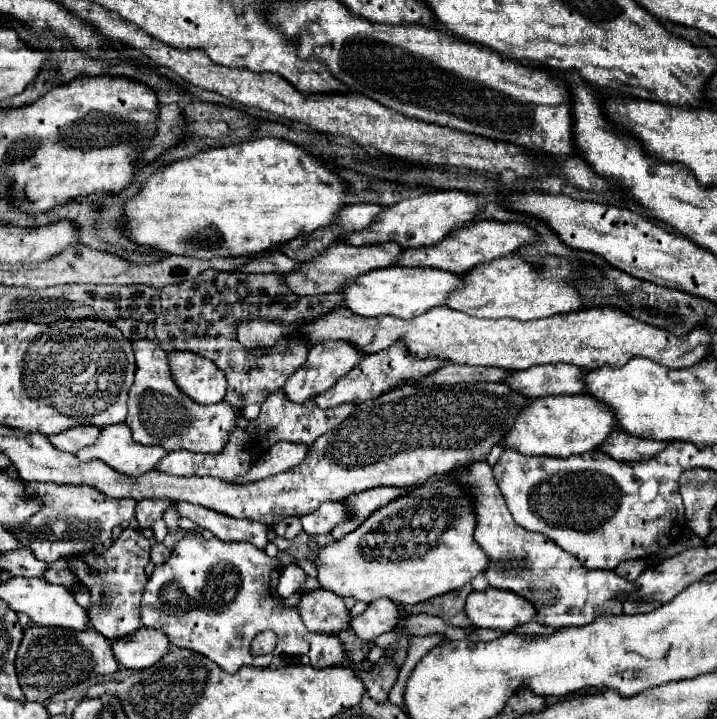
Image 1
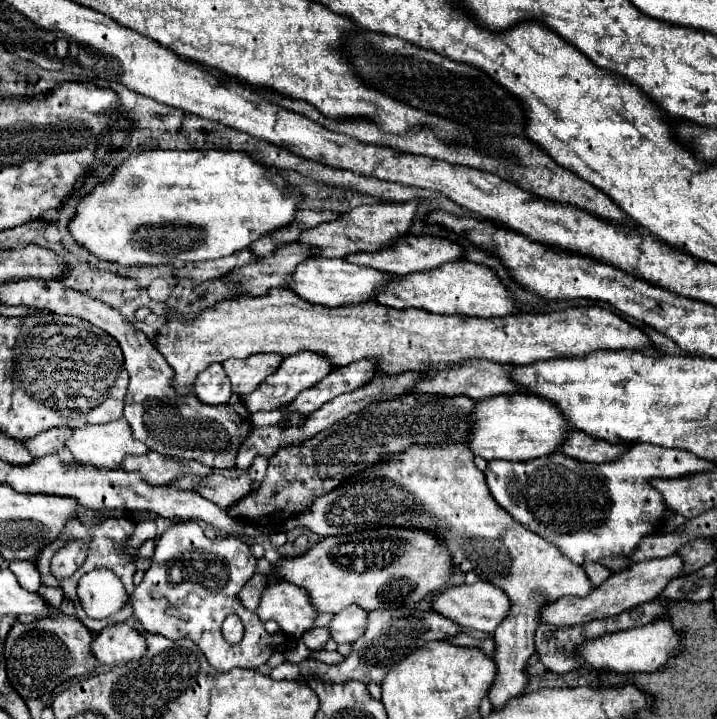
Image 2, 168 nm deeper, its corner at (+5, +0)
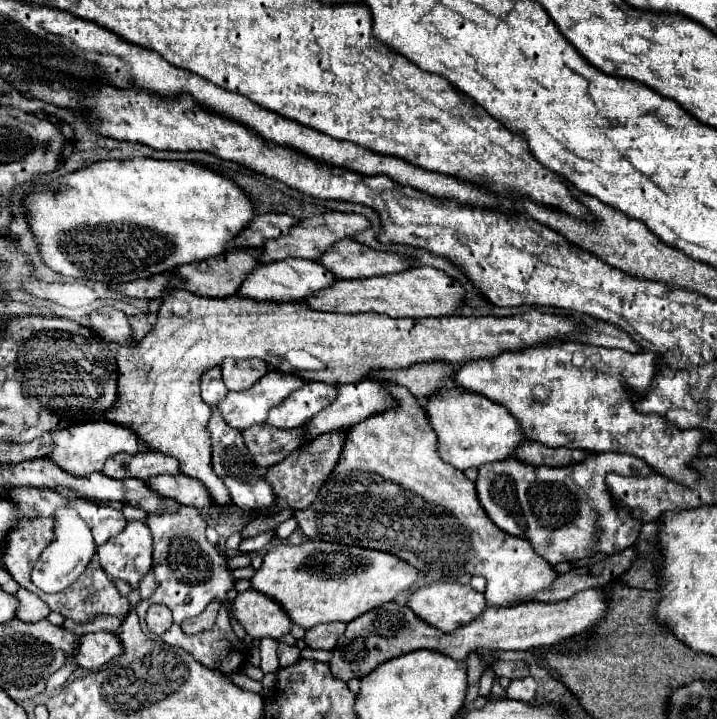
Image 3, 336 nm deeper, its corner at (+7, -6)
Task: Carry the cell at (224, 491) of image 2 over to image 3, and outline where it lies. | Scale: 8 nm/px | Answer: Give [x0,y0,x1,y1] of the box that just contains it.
[147,474,217,512]

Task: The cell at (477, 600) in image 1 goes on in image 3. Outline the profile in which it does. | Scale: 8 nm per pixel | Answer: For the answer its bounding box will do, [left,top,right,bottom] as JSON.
[407,582,487,632]

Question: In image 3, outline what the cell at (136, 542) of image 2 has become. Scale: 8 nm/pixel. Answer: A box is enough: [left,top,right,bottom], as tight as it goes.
[99,522,151,590]

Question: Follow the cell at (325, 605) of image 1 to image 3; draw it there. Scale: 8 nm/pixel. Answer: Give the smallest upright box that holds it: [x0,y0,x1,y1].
[233,590,291,638]

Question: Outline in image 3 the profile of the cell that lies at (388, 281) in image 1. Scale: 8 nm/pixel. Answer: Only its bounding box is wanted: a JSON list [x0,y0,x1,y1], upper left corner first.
[237,258,335,302]

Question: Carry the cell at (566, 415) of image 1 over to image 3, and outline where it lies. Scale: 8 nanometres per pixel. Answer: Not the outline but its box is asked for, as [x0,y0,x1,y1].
[425,390,525,470]

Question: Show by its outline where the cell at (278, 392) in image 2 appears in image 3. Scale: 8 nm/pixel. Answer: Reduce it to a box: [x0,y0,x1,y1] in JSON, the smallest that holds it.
[215,370,305,430]

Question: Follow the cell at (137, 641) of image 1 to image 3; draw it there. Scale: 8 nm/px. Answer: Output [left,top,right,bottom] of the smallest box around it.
[75,632,123,670]

